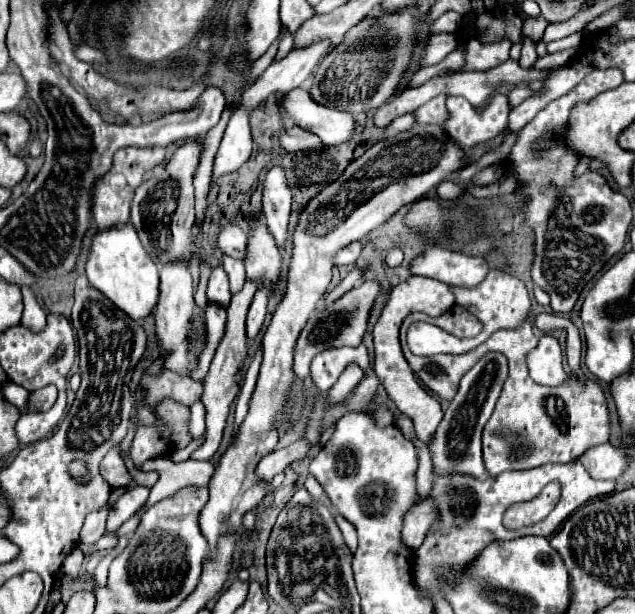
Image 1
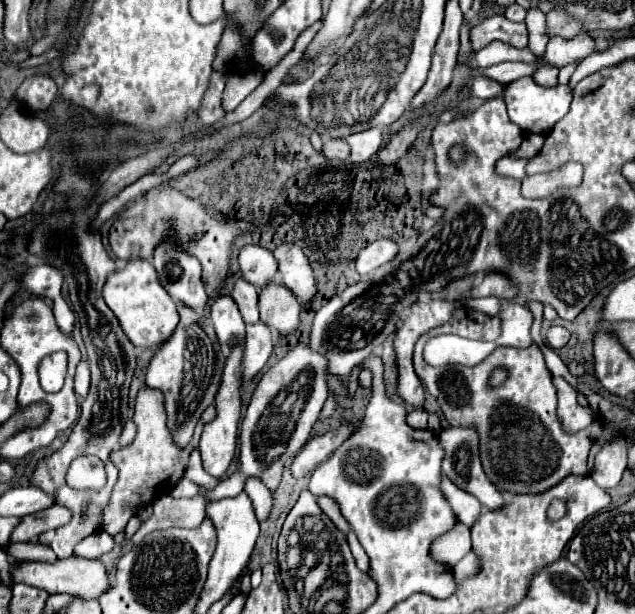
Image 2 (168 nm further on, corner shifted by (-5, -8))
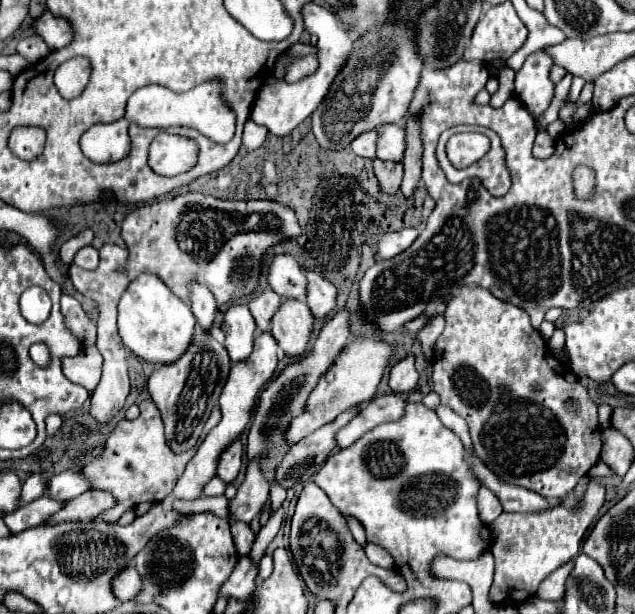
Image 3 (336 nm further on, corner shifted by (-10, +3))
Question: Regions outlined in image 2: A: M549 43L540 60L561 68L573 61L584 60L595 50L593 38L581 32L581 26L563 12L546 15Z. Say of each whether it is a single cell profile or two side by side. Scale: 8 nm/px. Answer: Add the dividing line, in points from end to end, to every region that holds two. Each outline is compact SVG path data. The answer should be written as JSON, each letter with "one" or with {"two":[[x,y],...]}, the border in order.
{"A":{"two":[[580,31],[578,34],[570,37],[560,34],[549,36]]}}

